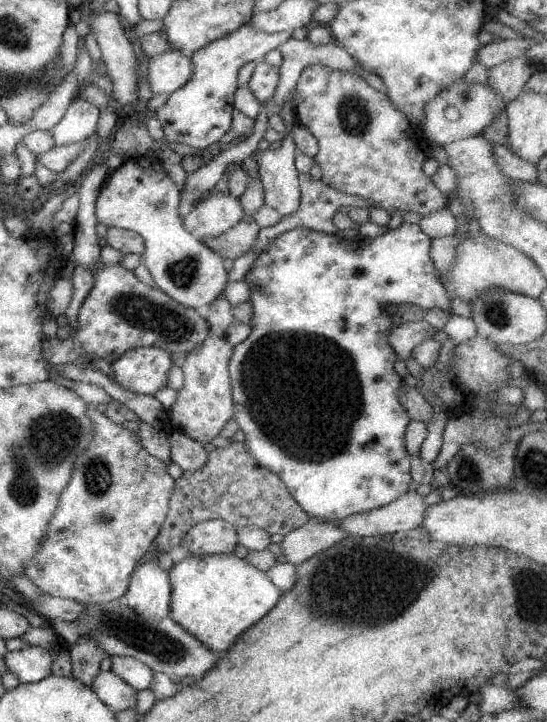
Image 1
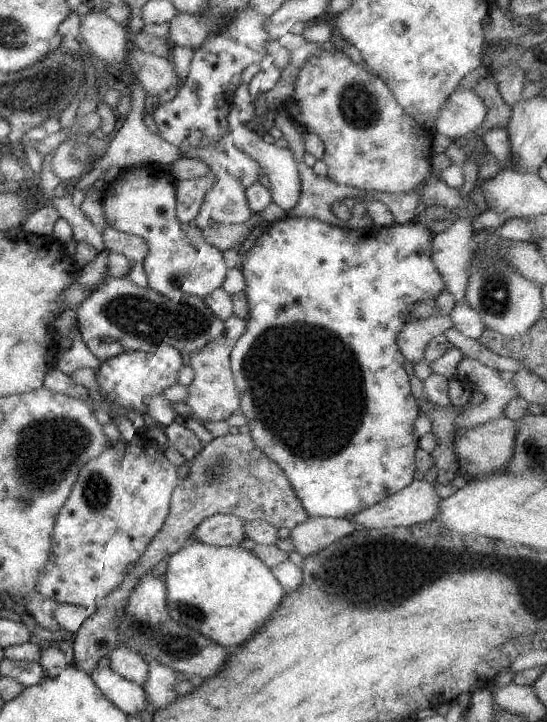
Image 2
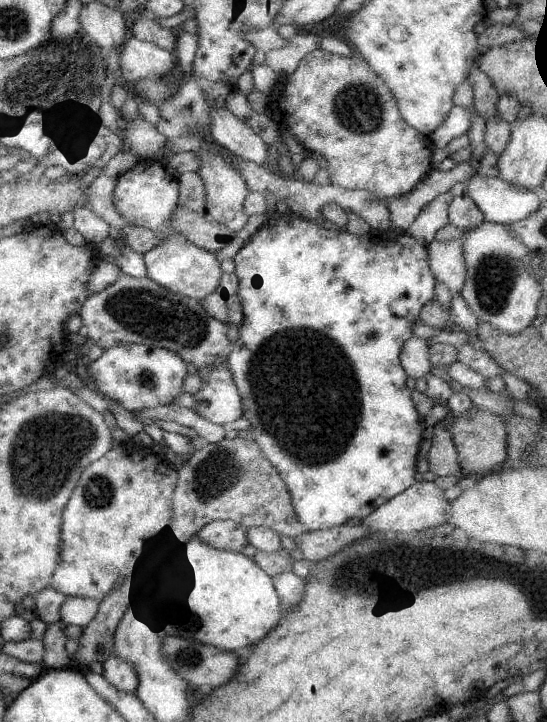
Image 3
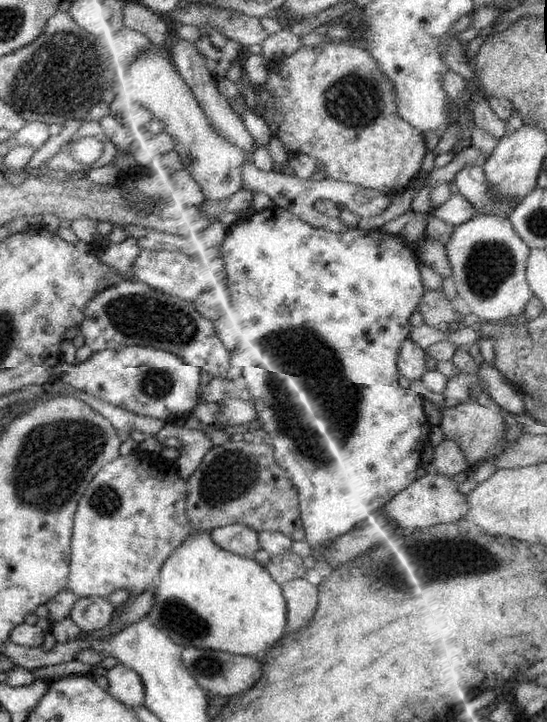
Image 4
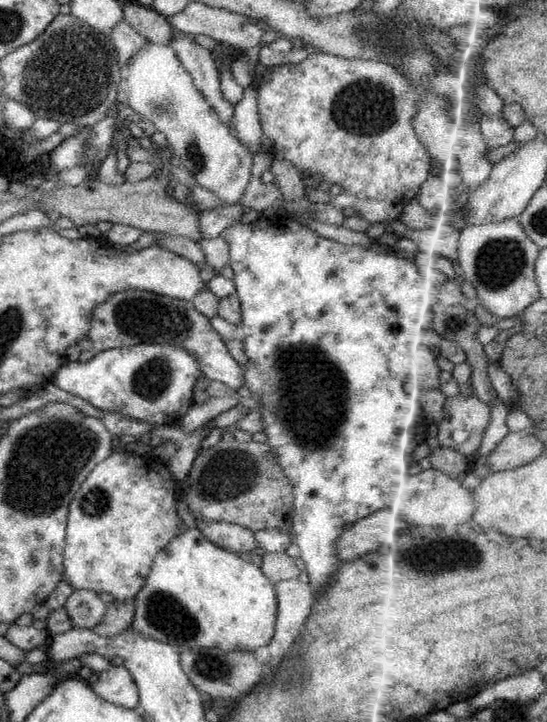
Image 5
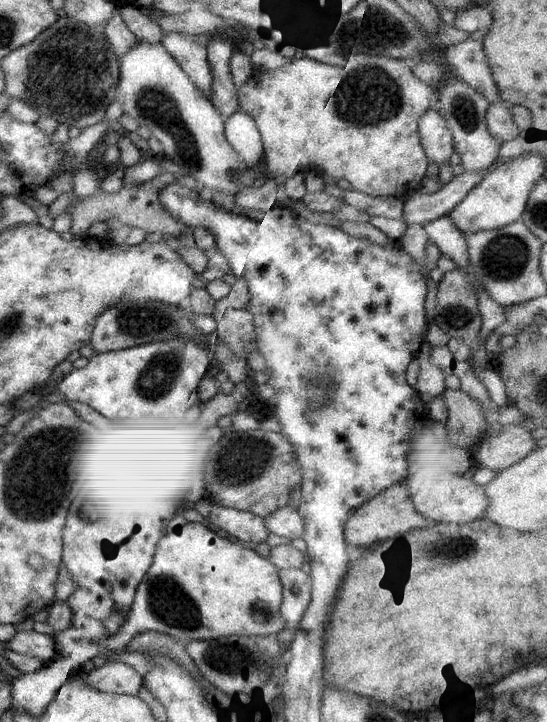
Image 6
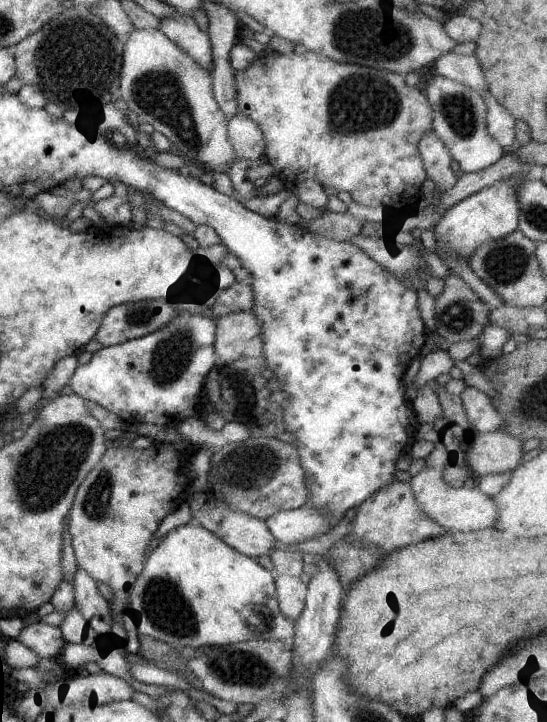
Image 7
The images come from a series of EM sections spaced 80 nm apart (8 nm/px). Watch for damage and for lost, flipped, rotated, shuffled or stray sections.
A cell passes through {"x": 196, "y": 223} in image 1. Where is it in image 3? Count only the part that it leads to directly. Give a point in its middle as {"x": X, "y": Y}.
{"x": 226, "y": 189}

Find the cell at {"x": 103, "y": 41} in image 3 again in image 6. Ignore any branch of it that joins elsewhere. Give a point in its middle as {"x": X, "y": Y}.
{"x": 81, "y": 0}

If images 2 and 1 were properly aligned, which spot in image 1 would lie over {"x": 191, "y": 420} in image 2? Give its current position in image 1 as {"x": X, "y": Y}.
{"x": 189, "y": 426}

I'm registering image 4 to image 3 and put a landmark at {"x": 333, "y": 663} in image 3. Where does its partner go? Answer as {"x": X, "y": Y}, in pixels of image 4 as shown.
{"x": 341, "y": 668}

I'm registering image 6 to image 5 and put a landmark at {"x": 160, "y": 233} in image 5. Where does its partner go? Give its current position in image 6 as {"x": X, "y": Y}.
{"x": 158, "y": 236}

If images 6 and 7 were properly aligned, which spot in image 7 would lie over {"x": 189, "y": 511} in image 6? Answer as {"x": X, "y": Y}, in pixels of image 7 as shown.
{"x": 186, "y": 518}

